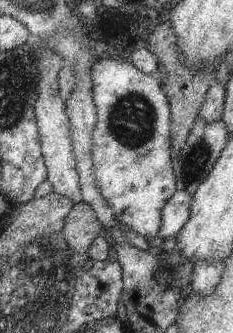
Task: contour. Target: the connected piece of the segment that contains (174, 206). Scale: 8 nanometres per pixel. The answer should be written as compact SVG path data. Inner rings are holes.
M183 190L176 191L161 210L161 228L157 236L157 243L170 239L185 228L191 216L191 202L193 196Z

